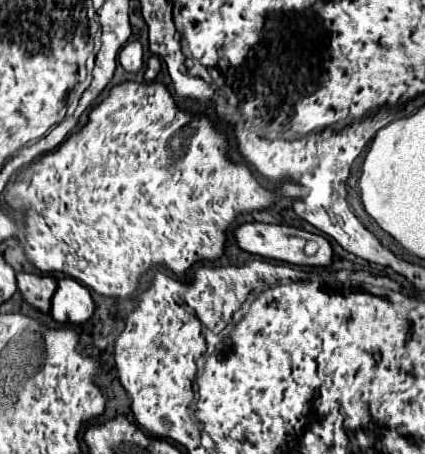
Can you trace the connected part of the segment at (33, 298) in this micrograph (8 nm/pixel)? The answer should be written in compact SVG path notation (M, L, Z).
M22 271L22 273L18 273L18 289L30 305L48 313L50 299L56 291L56 279L52 275L38 275L38 273Z

